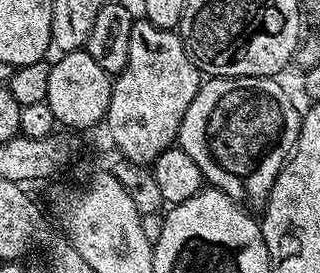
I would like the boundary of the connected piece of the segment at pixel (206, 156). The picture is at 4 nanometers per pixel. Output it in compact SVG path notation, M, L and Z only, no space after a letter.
M208 77L202 83L197 92L197 96L193 96L193 104L189 104L189 108L185 112L185 116L181 120L181 128L179 129L179 136L177 139L178 149L189 152L189 157L193 159L193 164L197 164L197 168L201 168L204 179L214 189L225 192L225 196L229 196L240 206L244 208L262 207L267 201L269 192L273 188L273 184L277 180L277 176L281 172L281 168L287 163L291 156L292 150L295 149L295 142L299 138L299 123L301 121L301 110L291 103L289 95L283 91L283 86L279 80L275 78L212 78Z

